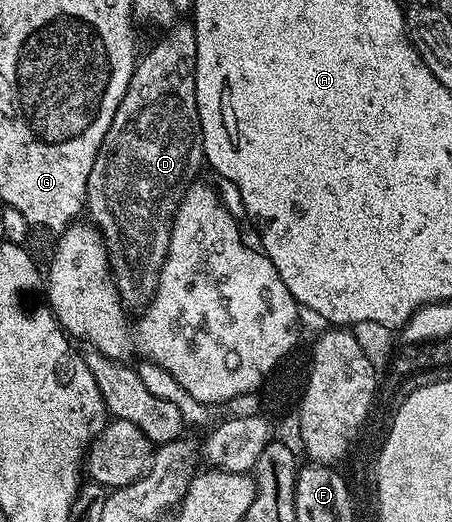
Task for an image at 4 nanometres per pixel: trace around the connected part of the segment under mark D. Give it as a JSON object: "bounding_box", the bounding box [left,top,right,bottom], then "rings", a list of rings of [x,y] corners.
{"bounding_box":[86,20,205,307],"rings":[[[181,20],[167,27],[164,39],[149,52],[141,57],[136,63],[136,71],[132,74],[130,84],[120,101],[118,112],[114,112],[114,120],[98,148],[98,156],[94,160],[94,168],[90,168],[90,180],[88,181],[88,200],[86,203],[86,214],[91,225],[100,231],[100,237],[104,239],[104,247],[108,250],[108,268],[112,272],[112,280],[116,284],[116,291],[120,294],[120,300],[125,307],[140,306],[147,307],[148,303],[160,289],[160,273],[164,267],[164,261],[168,258],[170,248],[170,232],[172,231],[172,216],[177,206],[182,204],[188,189],[192,183],[197,181],[200,165],[205,165],[204,137],[200,127],[200,117],[196,107],[196,28],[191,21]]]}

